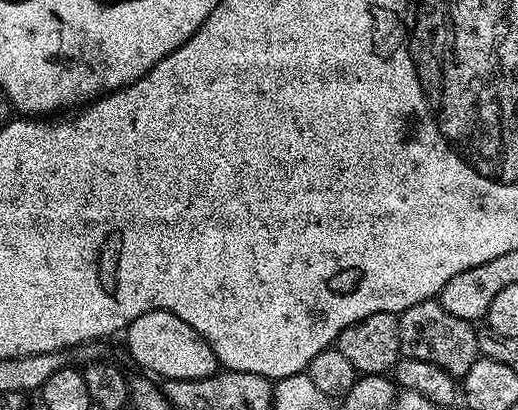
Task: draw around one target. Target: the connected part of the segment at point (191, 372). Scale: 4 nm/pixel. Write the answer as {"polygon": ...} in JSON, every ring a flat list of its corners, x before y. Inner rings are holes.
{"polygon":[[150,310,145,312,145,316,137,316,137,320,127,326,126,338,127,350,132,360,143,369,140,371,156,379,201,380,220,373,217,356,205,336,201,336,197,328,189,328,189,324,185,324,181,316,173,316,173,312]]}

